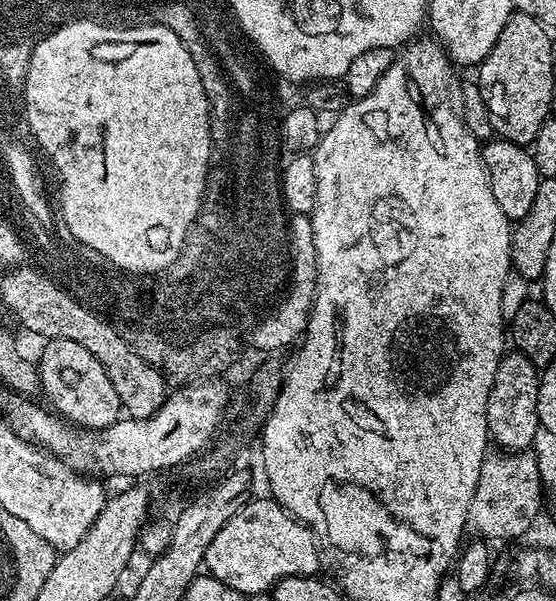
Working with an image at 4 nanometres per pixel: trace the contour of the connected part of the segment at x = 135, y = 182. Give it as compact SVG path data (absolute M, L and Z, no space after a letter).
M73 19L69 21L63 32L57 33L55 37L52 37L51 41L40 45L40 49L36 51L35 60L32 61L32 72L26 71L22 98L22 117L23 120L28 120L28 129L32 132L33 139L40 144L41 151L52 160L52 165L56 168L57 175L60 176L60 209L58 205L58 213L62 218L63 228L68 230L69 238L73 241L79 241L81 245L86 247L95 246L102 253L108 254L108 257L112 257L112 260L119 262L120 265L128 266L129 269L157 269L161 265L168 264L168 261L176 256L177 245L179 245L181 237L184 236L185 225L188 225L188 220L191 220L192 215L196 212L196 205L201 203L199 198L200 188L203 185L204 162L208 152L207 122L204 122L203 119L204 95L202 92L202 79L199 78L198 68L194 65L194 59L190 57L190 52L183 45L183 42L178 39L178 35L168 29L164 23L158 23L158 25L132 25L129 29L116 29L109 37L100 37L100 27L102 27L100 21Z

